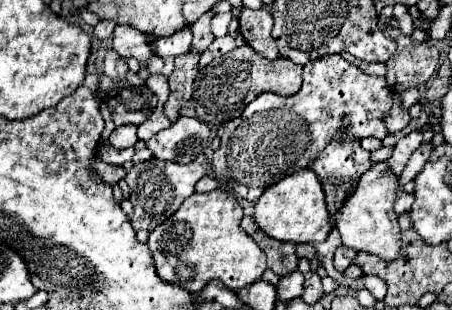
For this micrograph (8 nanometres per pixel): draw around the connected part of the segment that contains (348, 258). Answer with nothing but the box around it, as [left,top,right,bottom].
[333,245,357,271]

